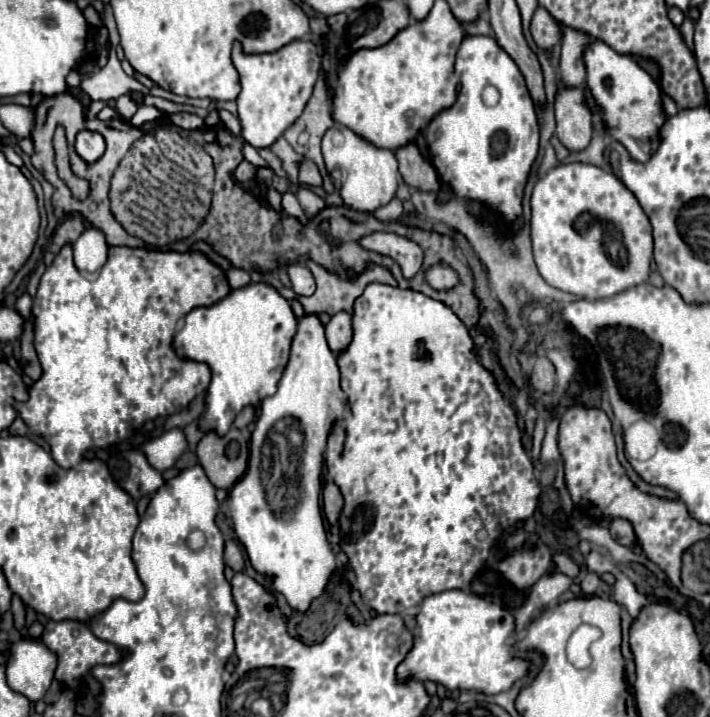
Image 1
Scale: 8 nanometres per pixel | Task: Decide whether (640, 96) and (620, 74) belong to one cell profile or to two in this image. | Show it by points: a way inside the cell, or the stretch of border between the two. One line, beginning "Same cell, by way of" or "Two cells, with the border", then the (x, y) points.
Same cell, by way of (635, 81)

